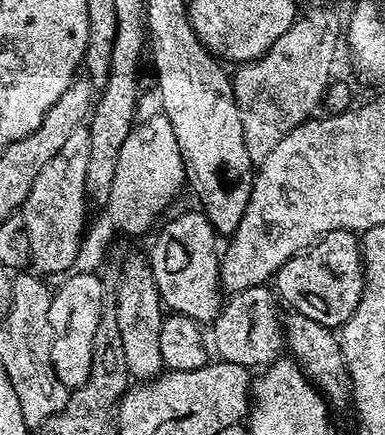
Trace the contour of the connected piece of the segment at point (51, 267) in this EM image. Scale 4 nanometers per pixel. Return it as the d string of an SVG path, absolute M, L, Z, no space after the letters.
M85 125L76 128L64 148L44 164L40 176L36 176L36 184L32 184L32 192L28 192L28 200L22 205L20 221L26 226L30 241L30 266L39 275L62 274L74 265L81 248L84 231L88 226L86 218L86 177L88 176L88 158L92 149L90 131Z

